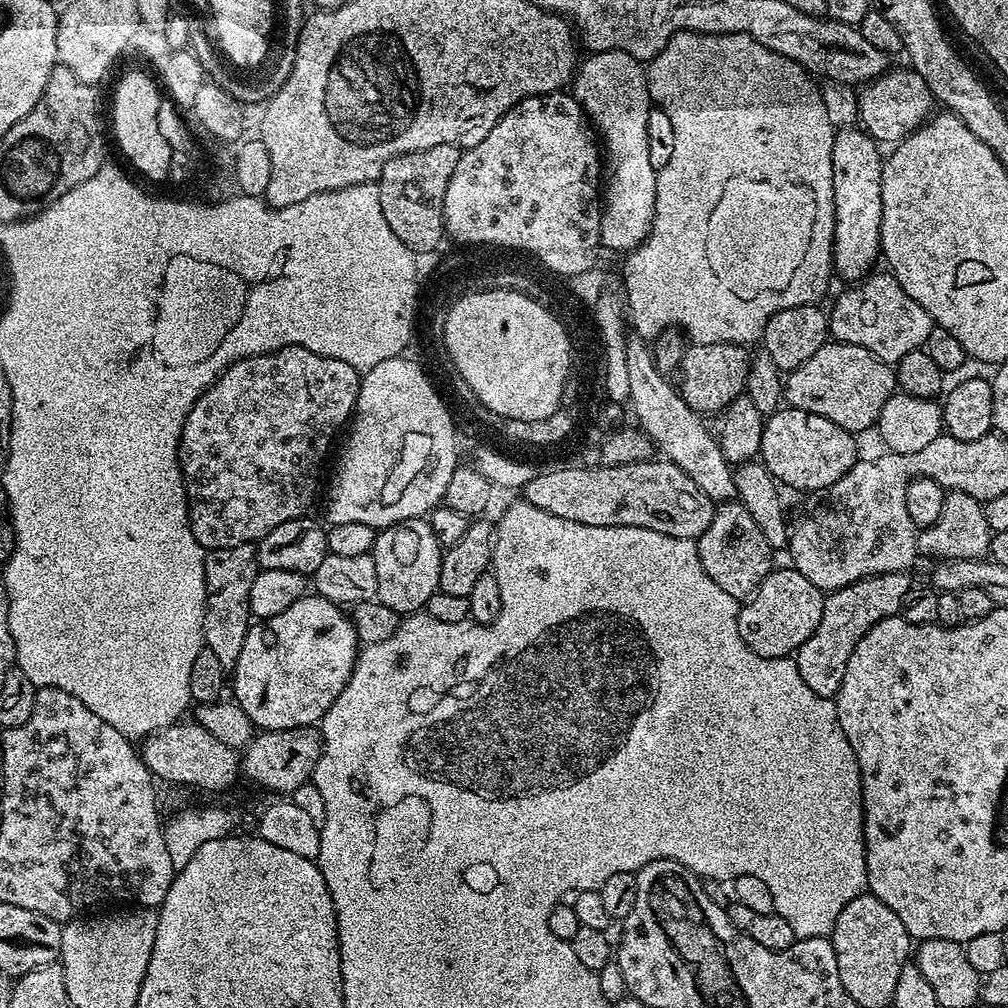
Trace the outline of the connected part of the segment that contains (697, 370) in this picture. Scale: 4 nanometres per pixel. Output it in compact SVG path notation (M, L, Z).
M705 344L685 351L679 361L680 382L678 391L693 411L723 413L734 398L743 395L747 386L748 371L751 368L750 352L742 344Z

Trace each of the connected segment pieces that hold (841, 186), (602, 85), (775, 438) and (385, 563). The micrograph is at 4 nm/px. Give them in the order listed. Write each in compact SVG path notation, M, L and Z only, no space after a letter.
M844 126L834 138L834 242L832 267L844 282L859 282L877 267L881 259L882 174L884 160L881 145L860 126Z
M592 52L579 61L570 81L571 95L576 97L584 115L594 125L602 141L602 160L606 165L606 187L602 192L600 214L600 243L606 249L627 254L638 247L652 229L654 202L656 201L656 174L650 166L647 146L647 118L653 110L654 101L648 93L648 74L645 65L625 52Z
M781 406L764 421L759 459L783 487L785 484L800 492L823 493L856 464L856 440L853 433L842 430L842 426L830 422L830 418Z
M427 519L402 520L384 528L371 551L378 576L375 599L401 614L419 613L440 587L441 555L441 544Z

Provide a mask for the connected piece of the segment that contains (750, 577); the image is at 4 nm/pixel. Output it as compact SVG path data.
M738 502L721 503L710 526L706 526L695 545L706 574L710 574L714 583L726 590L730 598L741 602L751 598L758 586L762 586L764 579L774 571L774 549L766 542L766 538L762 538L762 530L758 530L758 522L750 518L750 510Z

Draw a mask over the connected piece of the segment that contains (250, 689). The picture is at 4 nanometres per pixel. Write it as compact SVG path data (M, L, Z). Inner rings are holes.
M306 594L298 598L294 606L282 610L282 614L274 614L274 618L249 627L246 642L242 642L242 654L238 654L238 662L230 674L230 692L257 729L273 732L316 726L324 719L326 710L330 710L338 694L342 694L352 676L357 655L358 641L351 615L326 597Z

